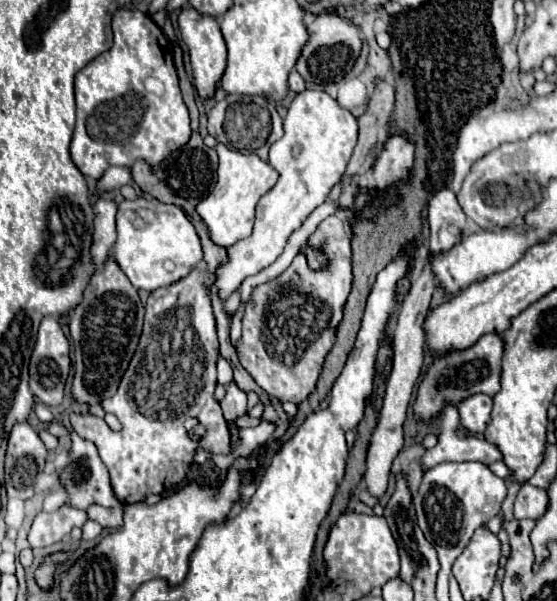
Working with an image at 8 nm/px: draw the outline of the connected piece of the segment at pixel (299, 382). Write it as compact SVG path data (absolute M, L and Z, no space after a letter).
M341 215L327 217L309 237L311 245L327 243L325 251L331 259L327 271L313 271L299 253L295 261L275 281L255 287L243 317L243 335L237 343L239 363L249 371L255 383L279 401L305 401L317 385L323 361L335 343L337 325L343 319L353 273L351 245Z

